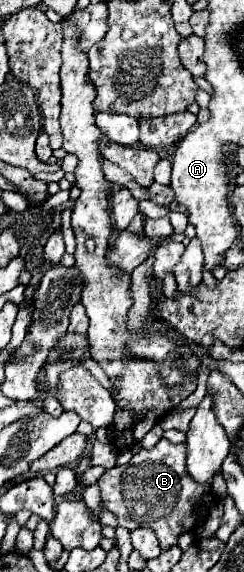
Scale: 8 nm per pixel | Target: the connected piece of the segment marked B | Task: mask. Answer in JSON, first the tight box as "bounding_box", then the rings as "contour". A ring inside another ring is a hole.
{"bounding_box":[100,439,211,551],"contour":[[[160,439],[152,451],[138,451],[126,465],[112,467],[100,481],[102,501],[108,511],[118,517],[118,525],[134,531],[138,527],[154,529],[162,551],[174,547],[182,533],[190,533],[205,521],[210,508],[204,506],[211,487],[196,485],[186,469],[186,445],[174,445]]]}

